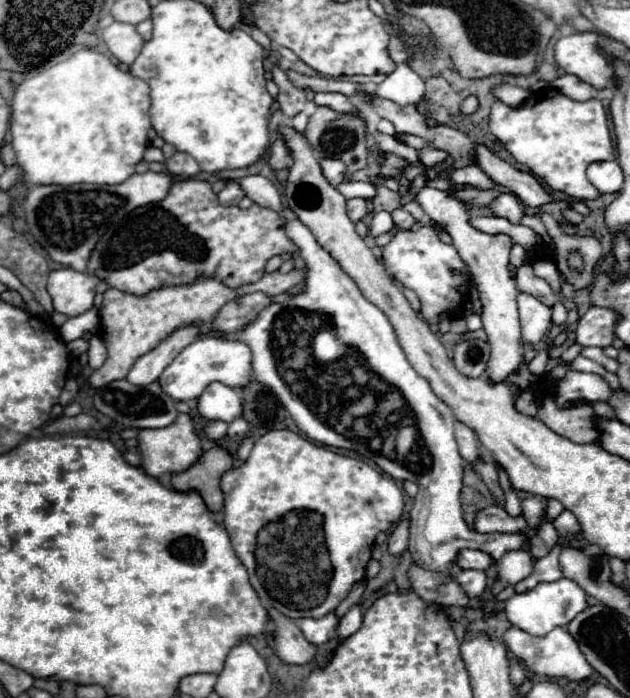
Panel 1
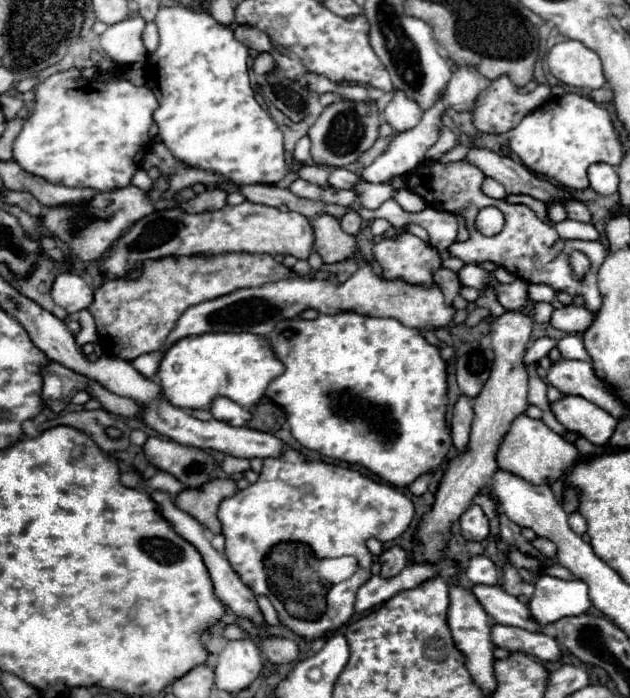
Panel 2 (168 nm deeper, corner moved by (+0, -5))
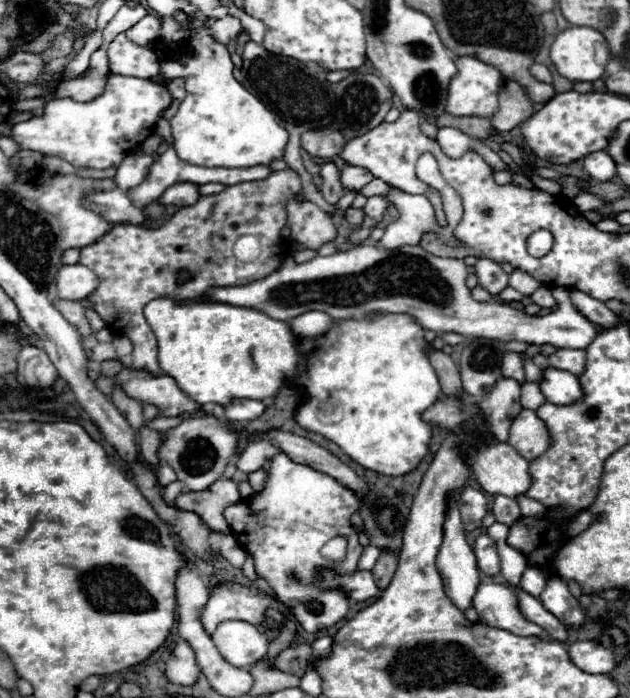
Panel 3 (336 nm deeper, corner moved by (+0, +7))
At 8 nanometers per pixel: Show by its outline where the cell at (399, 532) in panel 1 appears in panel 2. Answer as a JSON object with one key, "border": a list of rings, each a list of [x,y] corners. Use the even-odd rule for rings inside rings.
{"border":[[[393,546],[379,556],[379,564],[381,564],[381,576],[391,578],[407,566],[407,554],[401,546]]]}

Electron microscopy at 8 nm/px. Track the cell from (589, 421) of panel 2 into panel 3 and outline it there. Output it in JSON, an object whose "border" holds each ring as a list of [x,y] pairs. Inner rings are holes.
{"border":[[[557,368],[543,370],[543,380],[539,382],[539,388],[543,396],[553,404],[573,404],[583,396],[579,378],[567,370]]]}

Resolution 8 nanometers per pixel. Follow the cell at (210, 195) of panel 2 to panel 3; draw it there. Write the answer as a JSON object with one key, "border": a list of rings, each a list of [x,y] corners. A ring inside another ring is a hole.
{"border":[[[179,182],[179,184],[173,184],[169,186],[161,198],[157,200],[161,206],[167,206],[167,204],[173,204],[177,208],[183,208],[183,206],[191,206],[199,200],[199,192],[197,192],[197,186],[195,184],[189,184],[189,182]]]}

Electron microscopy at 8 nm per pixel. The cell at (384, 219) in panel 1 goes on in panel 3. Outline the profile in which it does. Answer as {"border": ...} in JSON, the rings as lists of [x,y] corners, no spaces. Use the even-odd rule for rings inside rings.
{"border":[[[371,196],[367,198],[367,204],[363,206],[363,212],[375,220],[381,220],[383,212],[387,208],[387,198],[381,198],[381,196]]]}

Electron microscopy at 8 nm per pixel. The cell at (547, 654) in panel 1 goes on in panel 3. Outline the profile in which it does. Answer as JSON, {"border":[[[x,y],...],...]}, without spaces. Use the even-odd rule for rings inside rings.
{"border":[[[483,580],[473,596],[473,608],[487,626],[513,632],[517,636],[539,636],[541,628],[519,612],[515,586],[507,582]]]}

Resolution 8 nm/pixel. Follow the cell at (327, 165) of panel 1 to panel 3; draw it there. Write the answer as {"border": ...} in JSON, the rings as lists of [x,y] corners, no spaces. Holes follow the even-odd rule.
{"border":[[[345,166],[341,172],[341,186],[347,192],[359,192],[371,180],[373,180],[373,174],[367,172],[365,168],[359,168],[359,166]]]}

